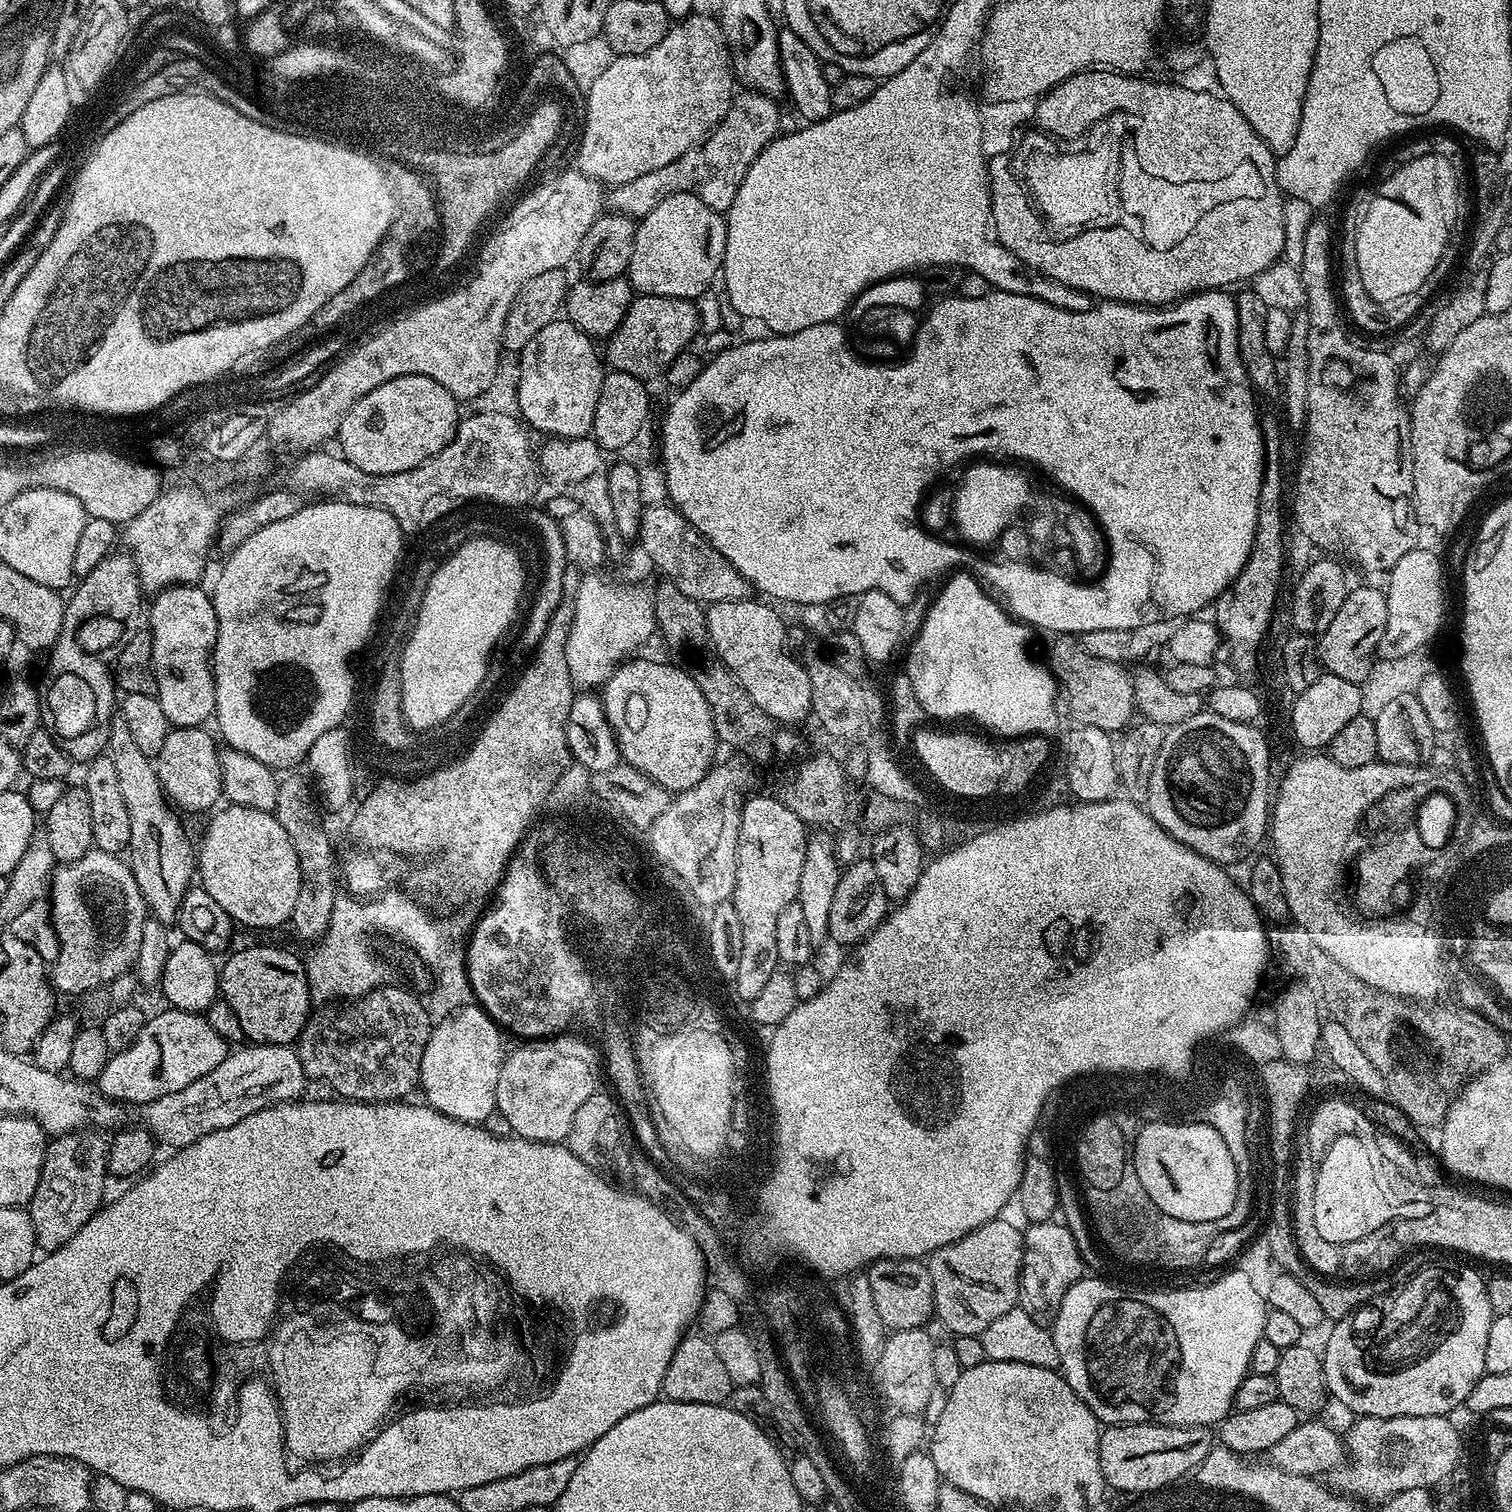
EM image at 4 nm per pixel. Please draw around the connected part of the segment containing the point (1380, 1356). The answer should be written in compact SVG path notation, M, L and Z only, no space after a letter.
M1464 1266L1464 1276L1454 1282L1456 1297L1460 1300L1460 1308L1464 1308L1464 1324L1460 1324L1460 1332L1448 1339L1448 1344L1438 1345L1434 1351L1416 1358L1413 1364L1400 1368L1397 1372L1388 1372L1389 1348L1372 1348L1368 1356L1364 1356L1364 1348L1360 1344L1352 1344L1352 1332L1348 1332L1348 1324L1341 1320L1331 1325L1332 1333L1322 1347L1324 1361L1324 1383L1327 1391L1340 1404L1345 1404L1350 1411L1360 1416L1448 1416L1456 1407L1463 1405L1468 1395L1485 1374L1486 1338L1490 1338L1490 1326L1493 1314L1490 1310L1490 1297L1486 1294L1486 1280L1479 1276L1472 1266Z

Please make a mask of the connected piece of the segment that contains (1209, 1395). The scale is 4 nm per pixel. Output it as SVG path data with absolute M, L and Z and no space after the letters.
M1233 1270L1225 1274L1221 1280L1213 1284L1204 1284L1201 1288L1176 1288L1173 1292L1131 1292L1128 1288L1119 1288L1116 1284L1107 1284L1104 1280L1088 1280L1081 1278L1077 1284L1070 1286L1066 1298L1062 1298L1062 1306L1058 1310L1051 1329L1054 1342L1058 1346L1058 1358L1060 1359L1059 1371L1071 1388L1090 1406L1090 1410L1096 1415L1101 1425L1114 1424L1173 1424L1179 1428L1202 1428L1205 1426L1219 1425L1220 1421L1233 1411L1232 1399L1242 1382L1242 1378L1248 1375L1248 1363L1250 1354L1254 1354L1254 1346L1264 1339L1264 1323L1266 1322L1265 1297L1258 1295L1245 1274L1239 1270Z

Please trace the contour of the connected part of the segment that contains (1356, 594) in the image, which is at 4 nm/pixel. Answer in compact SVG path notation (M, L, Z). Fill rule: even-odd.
M1356 588L1349 591L1346 602L1330 626L1319 633L1320 663L1323 671L1329 676L1346 678L1346 682L1363 685L1372 675L1372 665L1377 659L1382 634L1386 634L1386 598L1381 589Z

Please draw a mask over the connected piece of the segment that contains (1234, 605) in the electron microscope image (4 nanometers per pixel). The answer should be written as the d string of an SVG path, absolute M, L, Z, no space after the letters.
M1272 412L1260 416L1260 439L1264 450L1264 470L1260 478L1258 494L1258 522L1252 543L1252 553L1246 558L1246 566L1238 578L1214 603L1217 606L1216 627L1220 629L1226 652L1232 655L1232 664L1240 672L1252 672L1256 668L1256 651L1272 624L1276 612L1276 595L1280 592L1280 579L1284 576L1284 512L1286 516L1286 488L1284 472L1280 469L1280 447L1284 436L1280 433L1282 420Z

